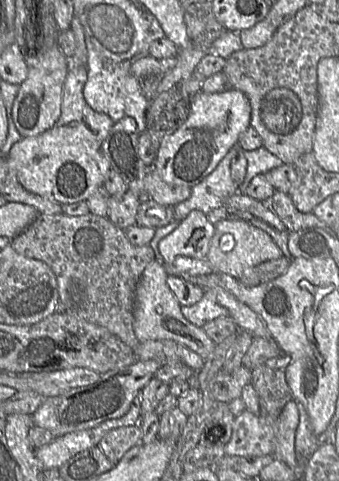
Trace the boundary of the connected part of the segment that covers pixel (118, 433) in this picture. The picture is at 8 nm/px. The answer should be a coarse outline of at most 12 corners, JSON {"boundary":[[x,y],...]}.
{"boundary":[[135,424],[107,431],[98,445],[117,464],[141,443]]}

